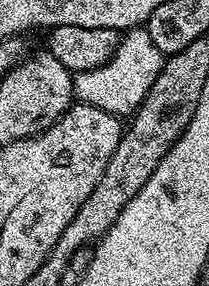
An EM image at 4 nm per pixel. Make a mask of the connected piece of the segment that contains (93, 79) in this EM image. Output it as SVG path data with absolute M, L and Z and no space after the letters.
M145 27L126 30L111 56L102 65L74 74L74 100L84 105L101 107L101 111L109 111L120 119L130 118L145 95L149 95L149 87L153 87L157 75L161 75L164 60L165 54L157 51L157 46L153 44L153 39L149 39L149 31Z

